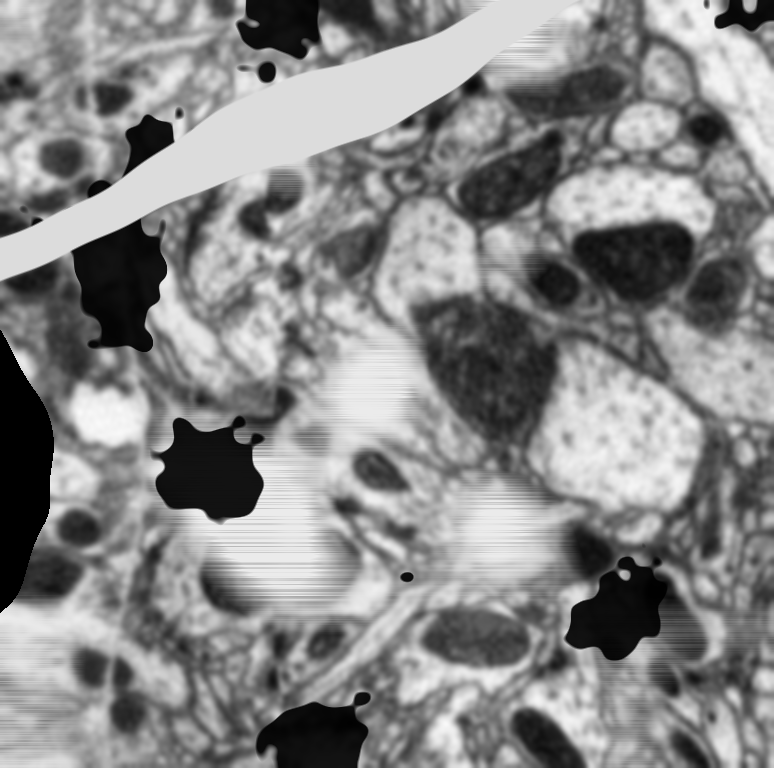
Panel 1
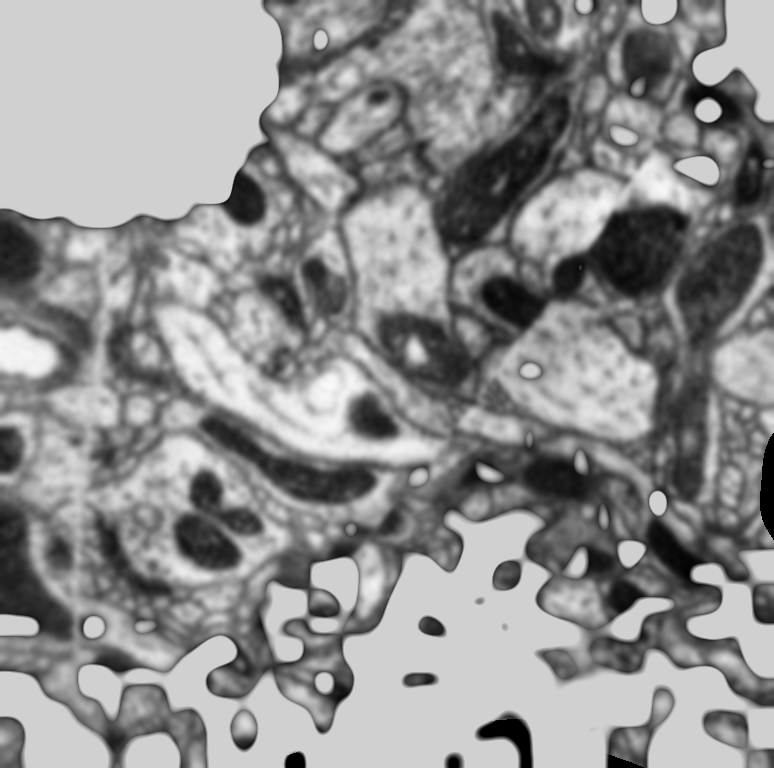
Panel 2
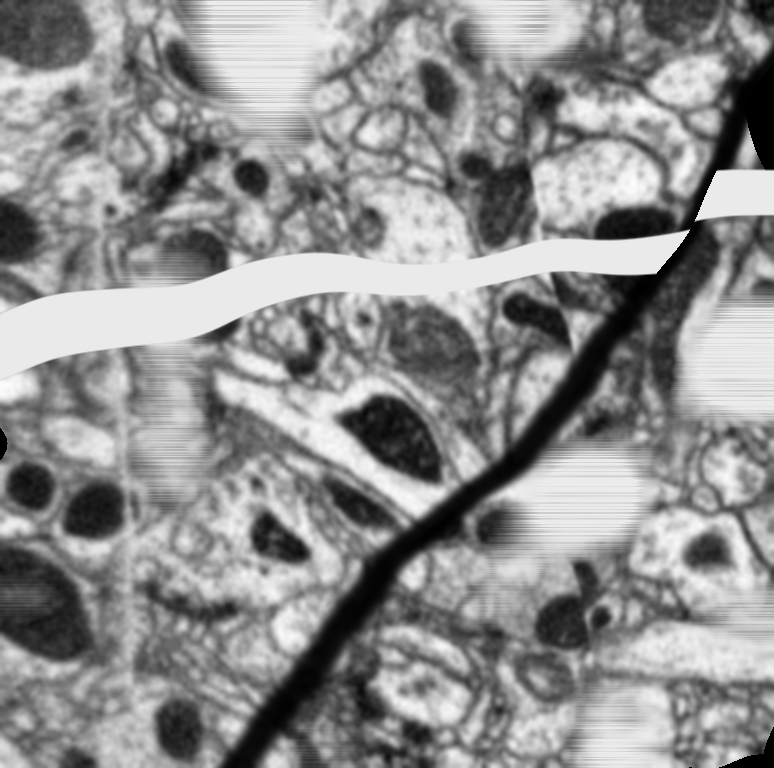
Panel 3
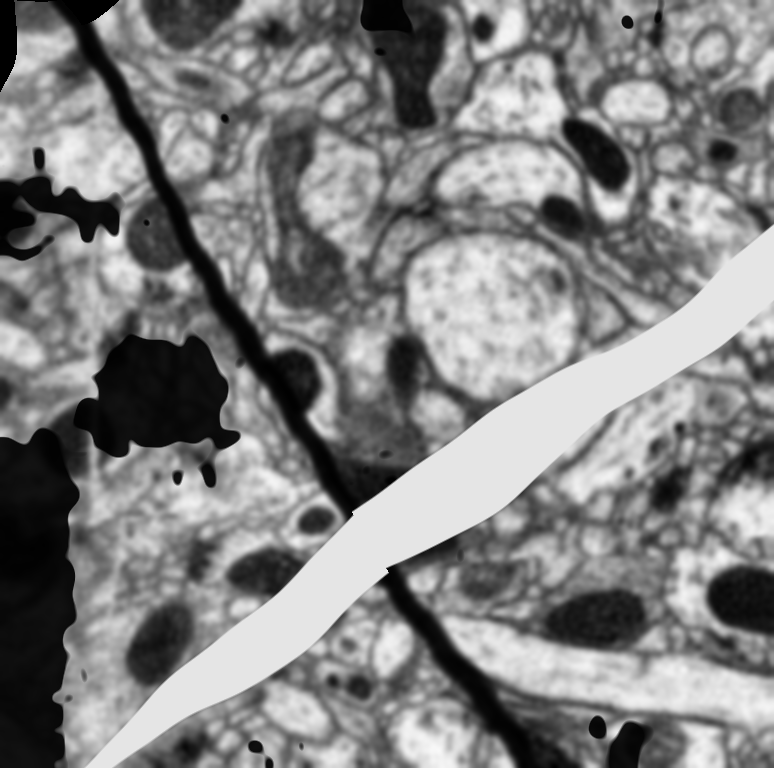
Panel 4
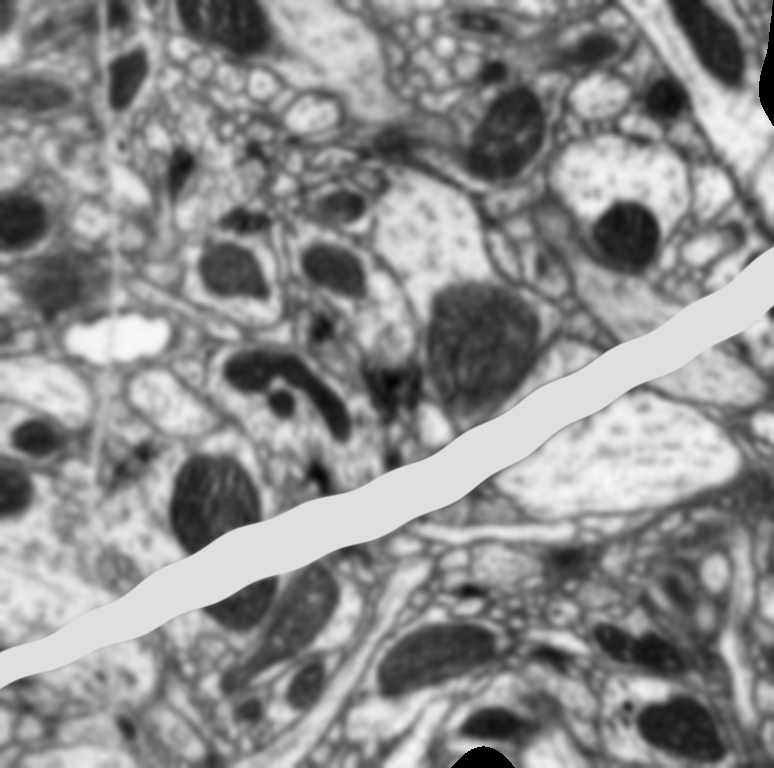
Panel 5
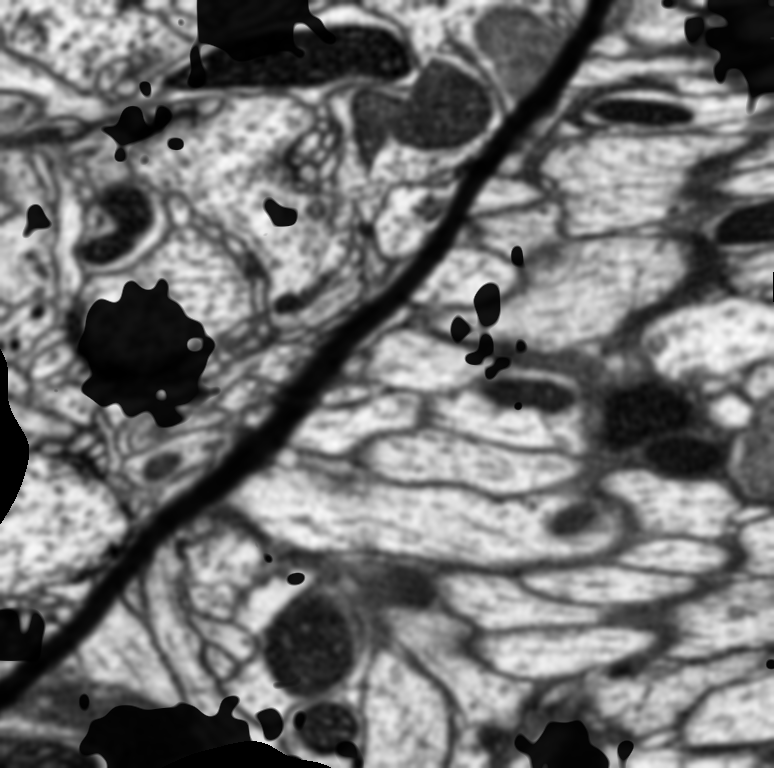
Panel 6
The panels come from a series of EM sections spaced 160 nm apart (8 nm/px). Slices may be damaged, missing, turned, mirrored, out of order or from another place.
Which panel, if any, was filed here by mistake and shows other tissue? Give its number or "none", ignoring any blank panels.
6

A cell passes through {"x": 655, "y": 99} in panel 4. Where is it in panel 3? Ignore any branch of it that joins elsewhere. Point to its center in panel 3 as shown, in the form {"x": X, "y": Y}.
{"x": 687, "y": 82}

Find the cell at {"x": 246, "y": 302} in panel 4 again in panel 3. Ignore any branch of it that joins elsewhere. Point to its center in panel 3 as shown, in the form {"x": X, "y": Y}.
{"x": 363, "y": 315}

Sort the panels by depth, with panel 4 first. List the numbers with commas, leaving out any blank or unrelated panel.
4, 3, 2, 1, 5

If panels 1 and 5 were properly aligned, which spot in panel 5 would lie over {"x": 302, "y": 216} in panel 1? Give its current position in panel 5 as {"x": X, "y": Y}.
{"x": 257, "y": 182}

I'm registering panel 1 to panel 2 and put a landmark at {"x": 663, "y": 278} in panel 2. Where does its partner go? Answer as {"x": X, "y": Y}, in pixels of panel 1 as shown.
{"x": 660, "y": 292}

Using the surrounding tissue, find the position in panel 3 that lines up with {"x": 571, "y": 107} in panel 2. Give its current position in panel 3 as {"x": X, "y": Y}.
{"x": 568, "y": 83}

